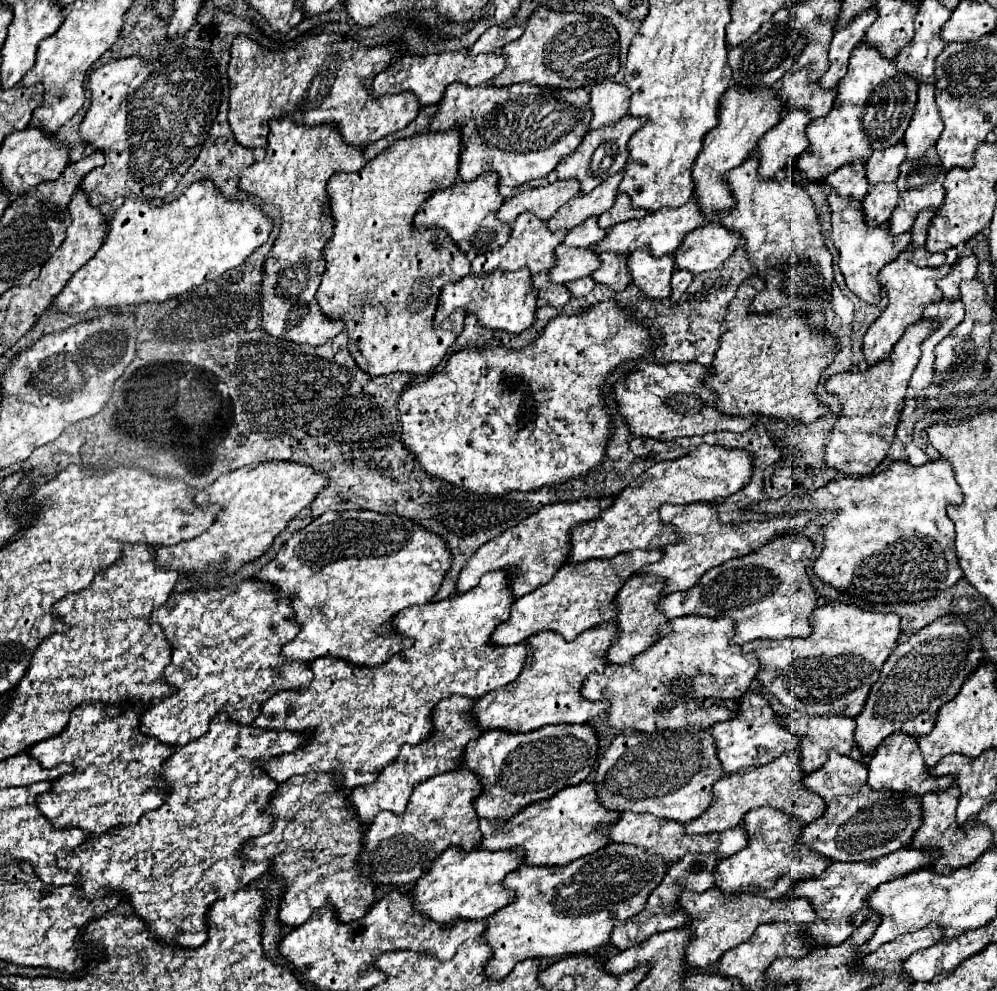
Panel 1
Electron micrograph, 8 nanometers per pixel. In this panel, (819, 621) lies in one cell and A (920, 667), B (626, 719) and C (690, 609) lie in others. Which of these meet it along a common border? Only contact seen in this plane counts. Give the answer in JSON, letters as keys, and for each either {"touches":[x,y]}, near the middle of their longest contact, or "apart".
{"A":{"touches":[876,678]},"B":{"touches":[756,658]},"C":{"touches":[795,636]}}

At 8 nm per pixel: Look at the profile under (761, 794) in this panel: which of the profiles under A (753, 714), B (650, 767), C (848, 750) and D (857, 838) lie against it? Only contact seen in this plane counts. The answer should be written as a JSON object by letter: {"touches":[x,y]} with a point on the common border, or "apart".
{"A":{"touches":[760,765]},"B":{"touches":[709,804]},"C":{"touches":[799,763]},"D":{"touches":[814,794]}}

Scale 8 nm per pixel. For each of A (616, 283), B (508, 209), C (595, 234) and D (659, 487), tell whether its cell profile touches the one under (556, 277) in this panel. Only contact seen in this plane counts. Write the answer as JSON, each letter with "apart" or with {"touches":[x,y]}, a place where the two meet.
{"A":{"touches":[598,266]},"B":"apart","C":{"touches":[575,247]},"D":"apart"}

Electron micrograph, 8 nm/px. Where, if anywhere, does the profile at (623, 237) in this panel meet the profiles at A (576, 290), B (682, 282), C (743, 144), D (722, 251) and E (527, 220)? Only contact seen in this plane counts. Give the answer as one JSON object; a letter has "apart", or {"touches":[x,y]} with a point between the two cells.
{"A":"apart","B":"apart","C":{"touches":[699,207]},"D":{"touches":[686,235]},"E":"apart"}

